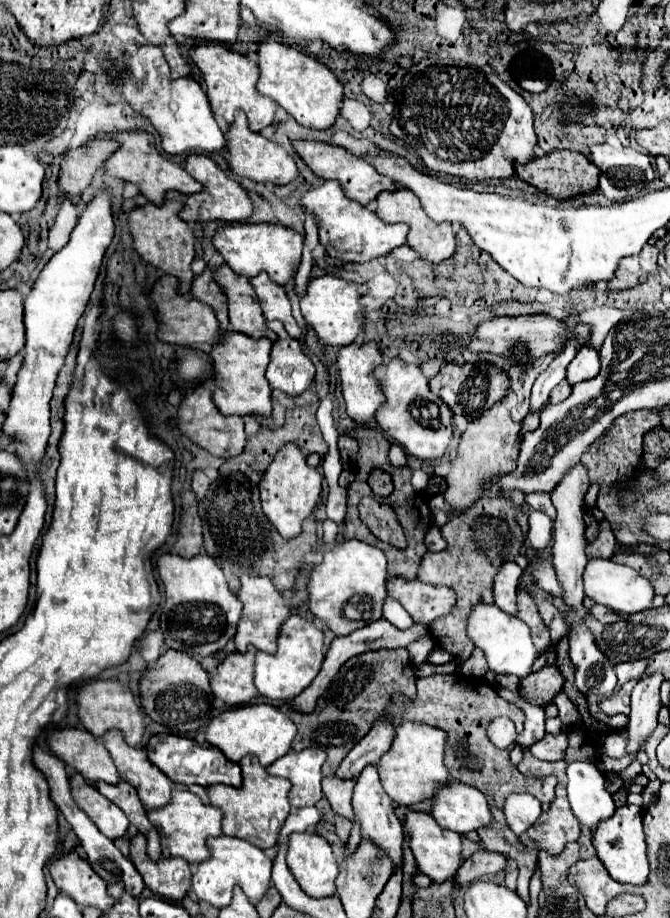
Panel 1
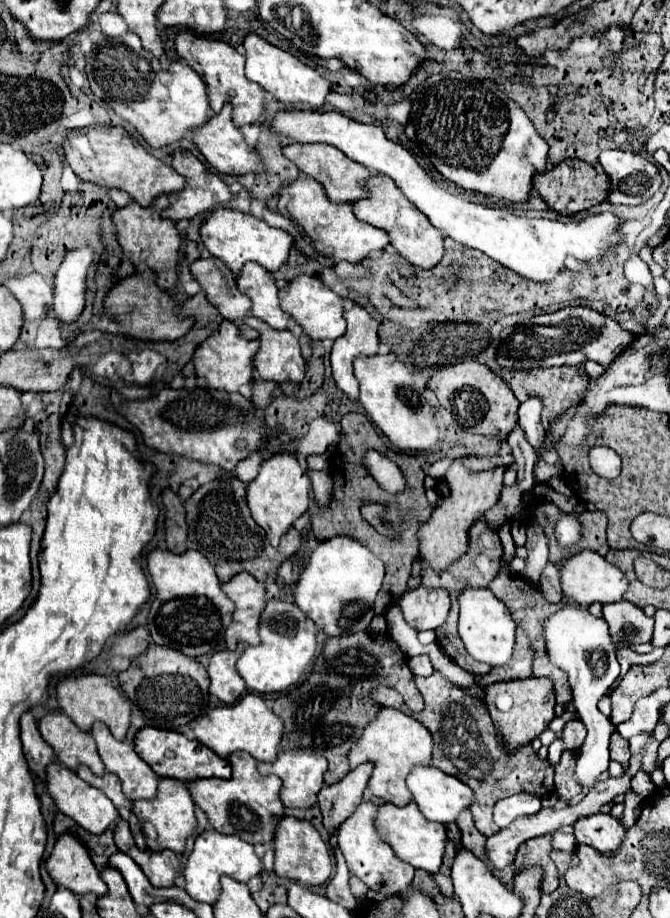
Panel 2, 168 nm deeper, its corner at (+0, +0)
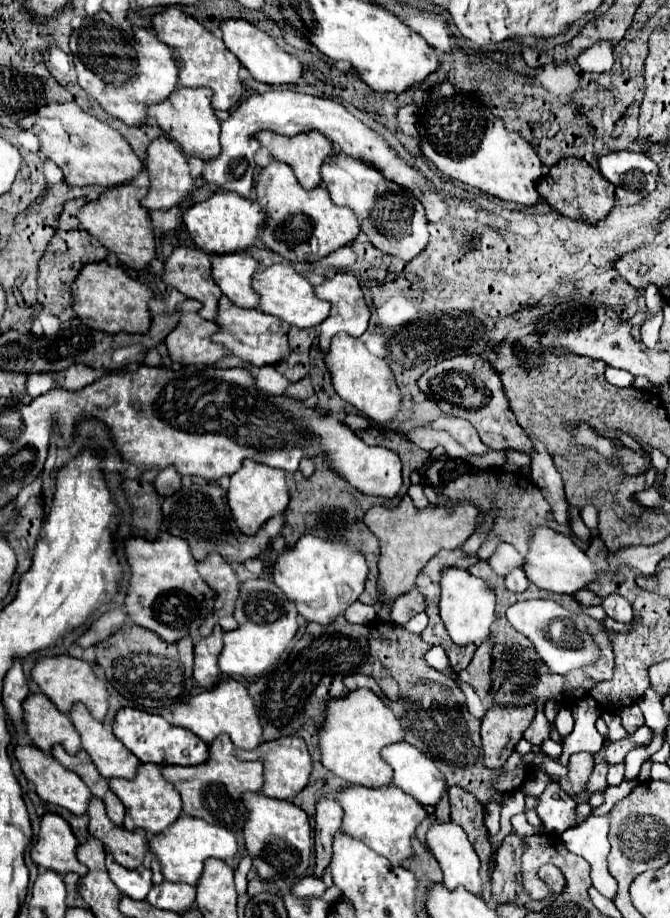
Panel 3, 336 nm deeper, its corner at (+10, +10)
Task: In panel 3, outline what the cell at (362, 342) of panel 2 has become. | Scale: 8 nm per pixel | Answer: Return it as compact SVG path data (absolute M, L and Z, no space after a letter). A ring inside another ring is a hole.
M338 272L336 276L326 278L320 286L314 286L314 294L318 298L328 300L332 304L330 316L320 324L320 336L318 336L318 340L320 340L320 348L322 350L328 350L330 340L332 340L332 336L336 332L348 332L354 338L358 338L358 336L362 336L366 332L368 320L370 320L370 310L368 310L368 304L364 300L364 292L360 288L360 282L358 282L358 278L354 274Z

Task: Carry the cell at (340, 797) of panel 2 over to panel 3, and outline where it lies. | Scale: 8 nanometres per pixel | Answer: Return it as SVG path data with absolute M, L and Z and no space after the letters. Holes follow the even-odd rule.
M322 798L316 806L316 838L314 838L314 852L316 852L316 868L314 878L322 878L324 870L330 866L332 860L332 840L340 830L342 810L336 800Z

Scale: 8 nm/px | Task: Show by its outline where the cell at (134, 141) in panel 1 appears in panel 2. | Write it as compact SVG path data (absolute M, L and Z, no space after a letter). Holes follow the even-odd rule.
M90 126L72 130L62 142L62 150L68 164L82 180L90 180L106 188L120 188L142 206L150 206L160 194L178 194L186 186L182 174L152 156L138 140L116 126Z

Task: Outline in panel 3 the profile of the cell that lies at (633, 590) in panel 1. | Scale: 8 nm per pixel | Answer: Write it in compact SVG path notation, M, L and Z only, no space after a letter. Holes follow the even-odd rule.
M546 526L532 530L532 536L528 540L528 554L522 568L532 584L554 594L574 594L576 590L586 588L596 578L594 562L586 556L586 552L580 550L570 536L558 534Z

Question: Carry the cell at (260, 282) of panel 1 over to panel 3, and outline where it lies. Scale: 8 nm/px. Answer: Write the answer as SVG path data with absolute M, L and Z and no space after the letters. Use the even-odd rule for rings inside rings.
M244 252L212 254L212 278L234 306L258 306L256 292L252 290L252 276L256 272L256 266L258 262Z

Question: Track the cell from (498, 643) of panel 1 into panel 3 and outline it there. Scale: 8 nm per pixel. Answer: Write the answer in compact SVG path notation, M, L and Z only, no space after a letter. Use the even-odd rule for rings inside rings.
M444 568L440 576L440 618L450 634L450 638L460 644L482 644L490 636L490 626L496 620L494 616L494 592L488 588L488 584L476 576L472 576L468 570L462 568Z

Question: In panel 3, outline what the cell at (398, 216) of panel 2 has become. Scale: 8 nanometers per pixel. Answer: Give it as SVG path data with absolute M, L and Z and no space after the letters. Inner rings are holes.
M332 154L324 160L320 176L334 204L346 206L354 212L360 232L368 236L372 246L402 260L412 260L426 248L428 228L422 204L414 198L414 194L386 180L378 168L364 160L348 158L346 154Z

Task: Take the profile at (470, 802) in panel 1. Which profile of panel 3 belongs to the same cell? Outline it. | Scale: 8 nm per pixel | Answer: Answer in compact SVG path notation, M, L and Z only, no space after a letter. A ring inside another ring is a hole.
M396 742L382 748L380 756L392 766L392 784L414 796L422 806L436 806L446 790L446 782L424 752L408 742Z

